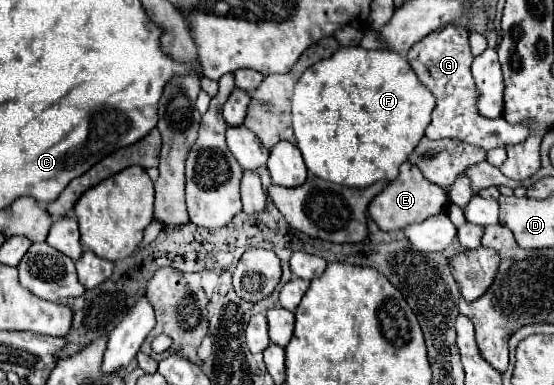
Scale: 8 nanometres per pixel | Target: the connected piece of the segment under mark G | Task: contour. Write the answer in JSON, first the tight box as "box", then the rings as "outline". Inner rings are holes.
{"box":[407,25,529,149],"outline":[[[447,25],[435,33],[429,33],[425,39],[415,43],[407,61],[417,73],[419,81],[435,95],[437,107],[433,111],[433,119],[425,131],[429,139],[459,139],[479,149],[495,149],[507,143],[521,143],[529,135],[527,125],[509,125],[503,117],[499,119],[483,119],[477,113],[477,91],[475,81],[471,77],[473,55],[469,51],[469,31],[461,25]]]}

